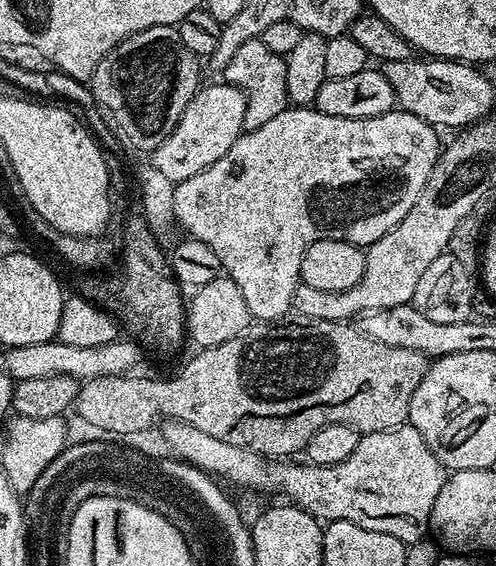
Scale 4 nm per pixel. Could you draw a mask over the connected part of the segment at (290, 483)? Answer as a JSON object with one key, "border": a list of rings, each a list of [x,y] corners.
{"border":[[[168,420],[163,426],[164,442],[172,446],[171,453],[208,474],[226,478],[248,490],[281,494],[284,497],[281,499],[325,523],[350,520],[358,528],[386,532],[386,536],[394,536],[406,544],[429,533],[434,500],[438,500],[446,477],[444,465],[430,452],[426,440],[418,436],[418,428],[407,424],[361,434],[358,448],[342,464],[325,466],[314,466],[304,460],[269,460],[253,450],[222,444],[222,440],[214,440],[214,436],[206,436],[206,432],[198,432],[198,428],[185,422]]]}

